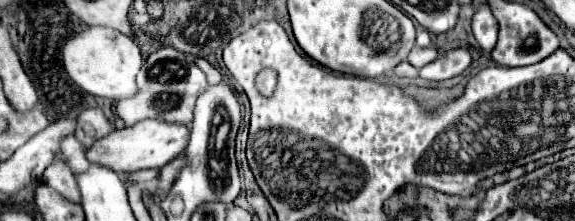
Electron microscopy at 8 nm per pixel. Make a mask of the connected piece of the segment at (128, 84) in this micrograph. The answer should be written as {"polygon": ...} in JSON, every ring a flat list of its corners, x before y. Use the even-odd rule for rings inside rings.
{"polygon":[[89,26,87,30,75,34,63,46,63,66,71,80,85,92,119,102,137,94,135,78,143,66,143,58,139,46,119,30,105,26]]}

